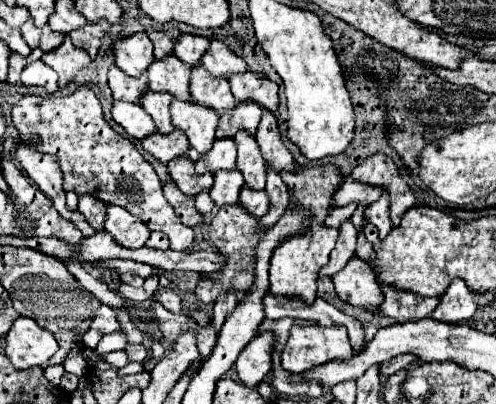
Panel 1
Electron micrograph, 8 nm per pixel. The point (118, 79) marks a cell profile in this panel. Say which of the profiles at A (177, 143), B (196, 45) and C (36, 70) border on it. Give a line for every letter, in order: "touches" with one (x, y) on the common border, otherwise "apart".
A: apart
B: apart
C: apart

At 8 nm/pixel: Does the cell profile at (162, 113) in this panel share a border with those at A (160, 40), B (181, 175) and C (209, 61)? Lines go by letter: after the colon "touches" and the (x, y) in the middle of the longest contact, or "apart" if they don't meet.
A: apart
B: apart
C: apart

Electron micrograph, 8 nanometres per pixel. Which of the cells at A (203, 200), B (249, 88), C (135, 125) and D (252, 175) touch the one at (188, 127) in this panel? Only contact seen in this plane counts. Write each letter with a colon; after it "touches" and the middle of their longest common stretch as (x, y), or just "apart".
A: apart
B: apart
C: apart
D: apart

